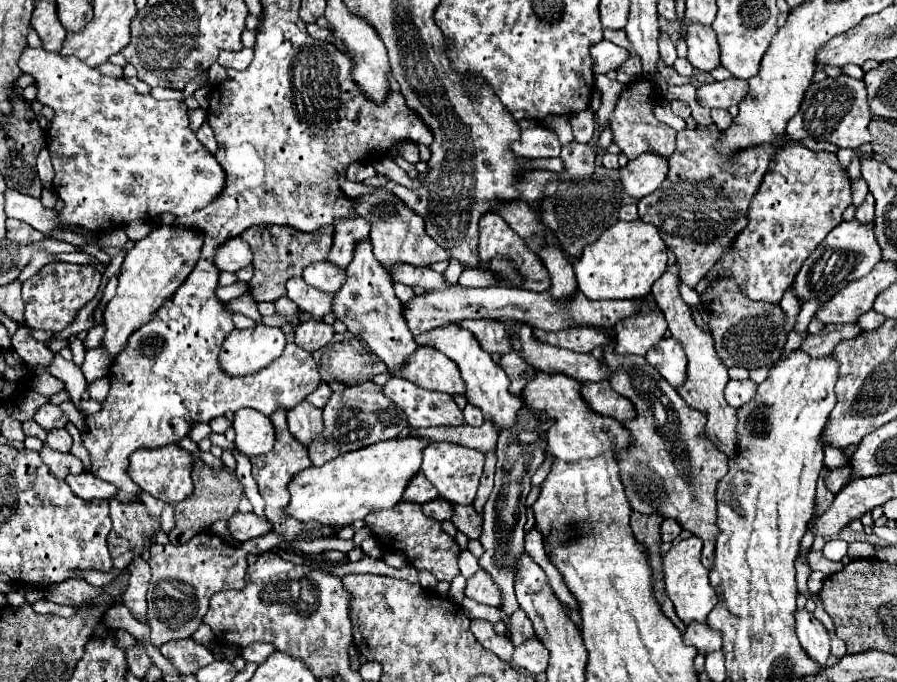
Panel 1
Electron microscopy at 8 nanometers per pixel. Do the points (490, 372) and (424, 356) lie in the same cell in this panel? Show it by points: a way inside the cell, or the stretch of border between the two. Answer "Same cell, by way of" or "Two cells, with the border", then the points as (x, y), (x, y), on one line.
Two cells, with the border (418, 346), (432, 347), (457, 364), (466, 385), (466, 393), (464, 395)

